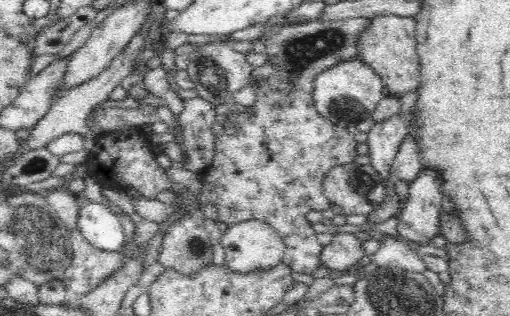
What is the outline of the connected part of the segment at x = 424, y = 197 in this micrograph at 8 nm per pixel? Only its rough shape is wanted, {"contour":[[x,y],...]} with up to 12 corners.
{"contour":[[423,166],[409,182],[397,230],[429,244],[440,234],[442,173]]}

